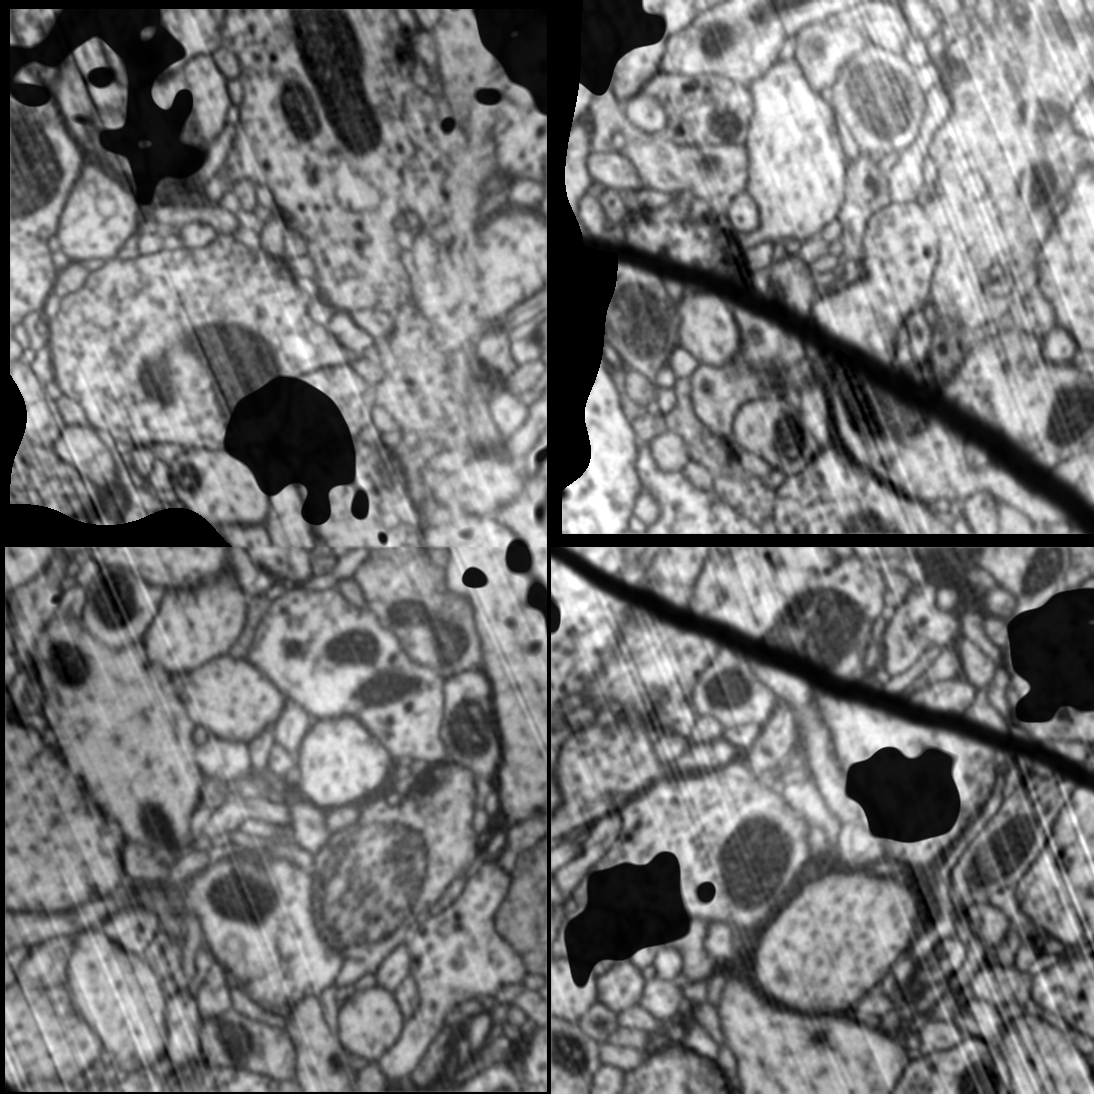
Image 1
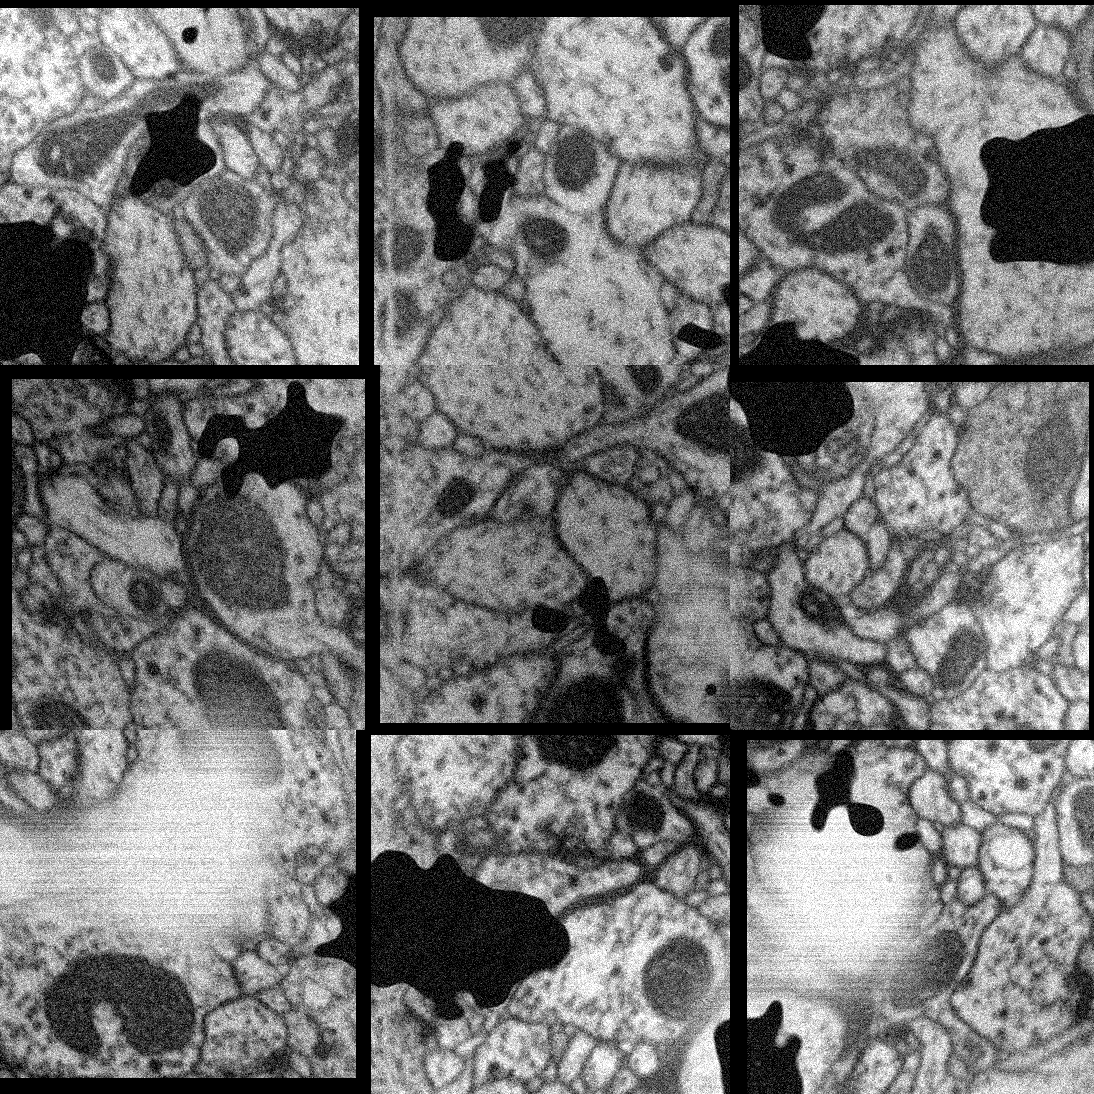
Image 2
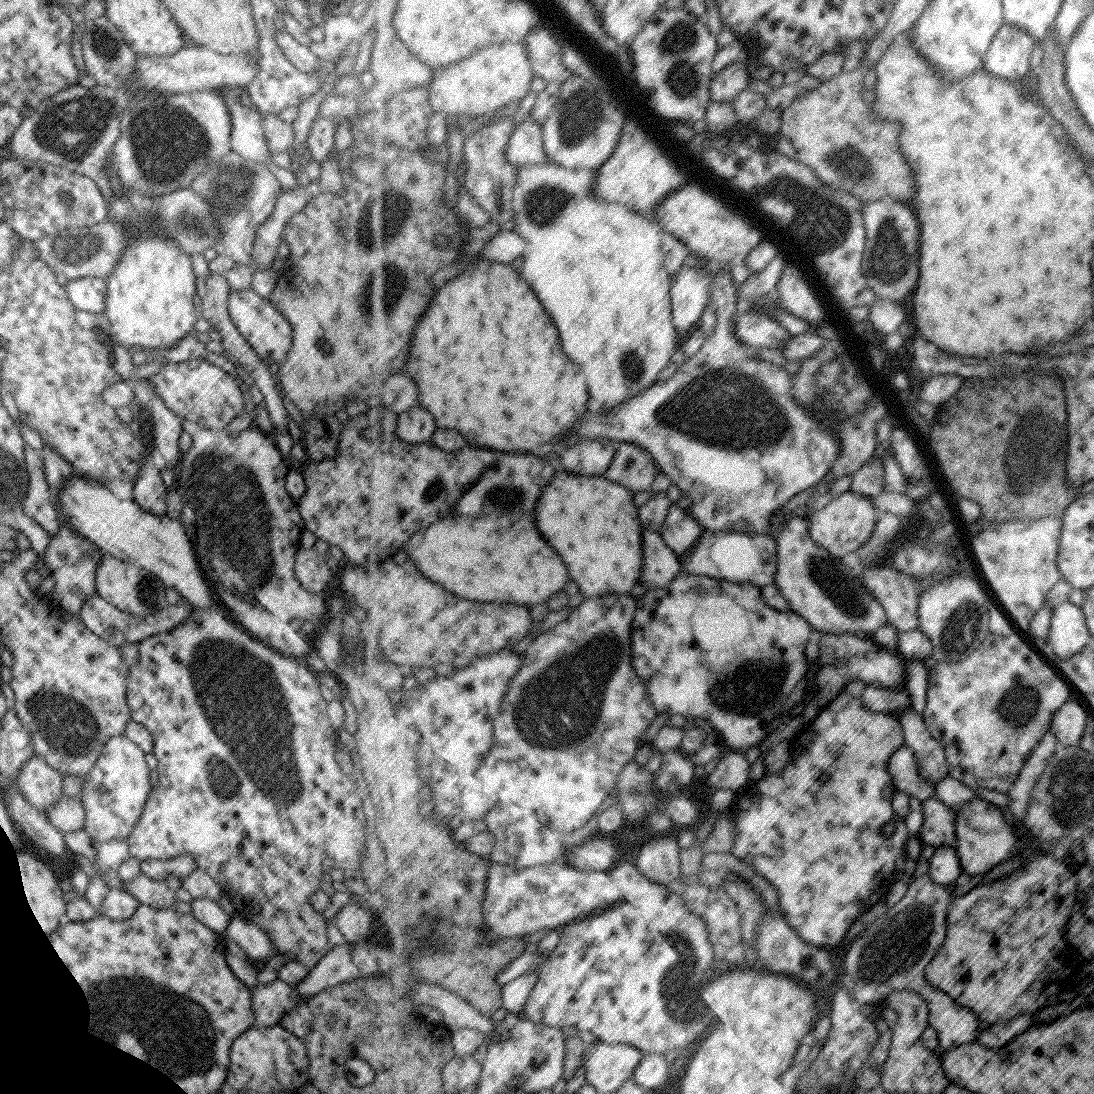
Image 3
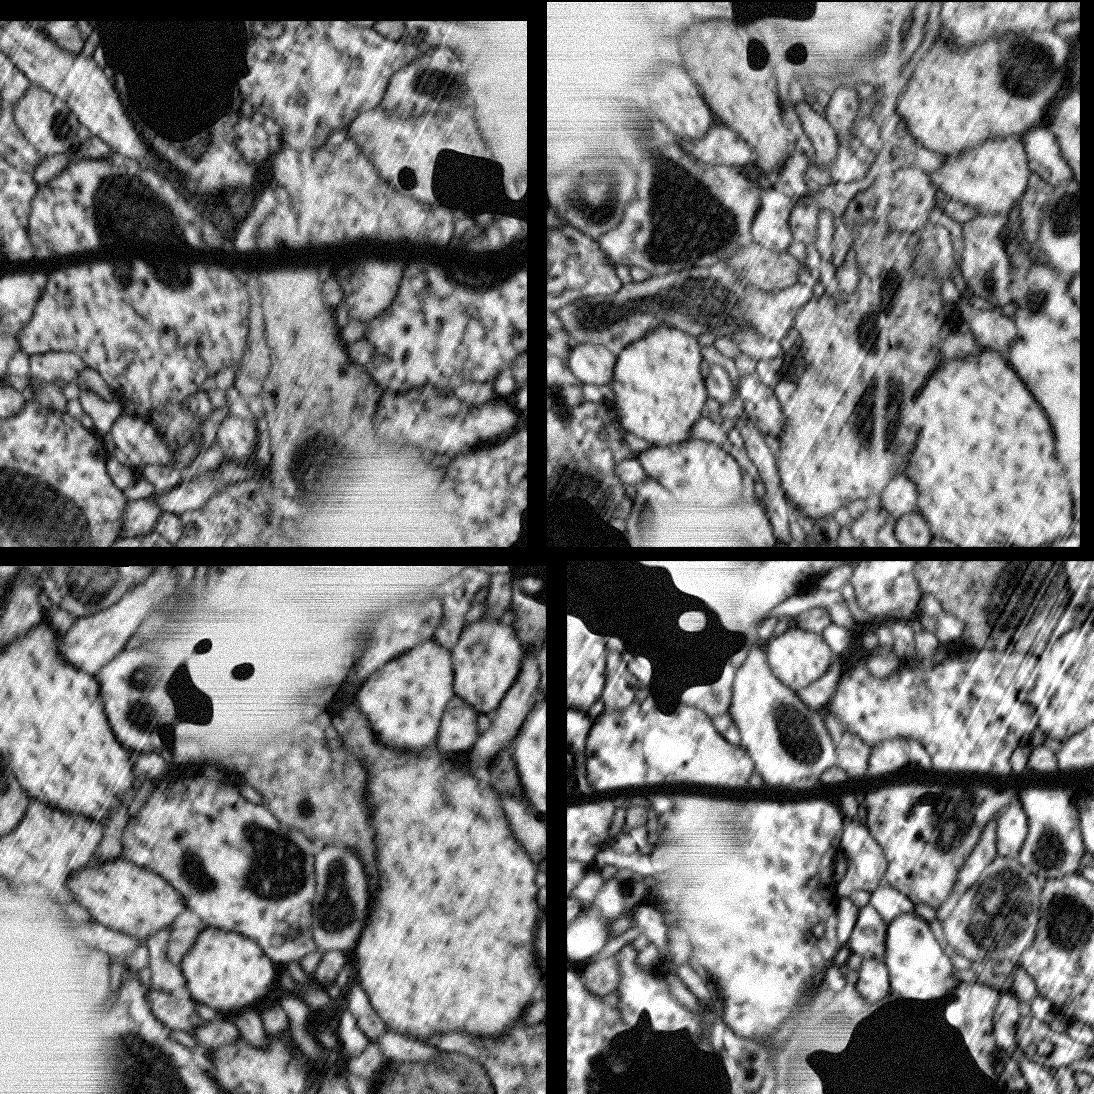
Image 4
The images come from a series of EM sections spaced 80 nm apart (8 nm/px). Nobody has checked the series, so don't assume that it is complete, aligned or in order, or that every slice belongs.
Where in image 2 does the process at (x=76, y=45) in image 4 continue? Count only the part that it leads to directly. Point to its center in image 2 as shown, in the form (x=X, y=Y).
(x=146, y=477)

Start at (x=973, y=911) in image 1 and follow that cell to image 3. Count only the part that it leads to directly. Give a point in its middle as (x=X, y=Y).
(x=910, y=1068)

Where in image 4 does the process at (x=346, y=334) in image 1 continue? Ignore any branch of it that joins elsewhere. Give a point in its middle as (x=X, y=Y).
(x=140, y=517)

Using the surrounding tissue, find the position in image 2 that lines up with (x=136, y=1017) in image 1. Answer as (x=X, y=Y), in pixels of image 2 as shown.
(x=619, y=544)

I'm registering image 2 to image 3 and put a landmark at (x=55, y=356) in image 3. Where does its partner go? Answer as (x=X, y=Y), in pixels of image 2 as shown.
(x=76, y=385)

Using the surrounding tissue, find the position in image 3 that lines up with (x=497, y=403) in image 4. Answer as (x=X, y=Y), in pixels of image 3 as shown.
(x=585, y=849)

